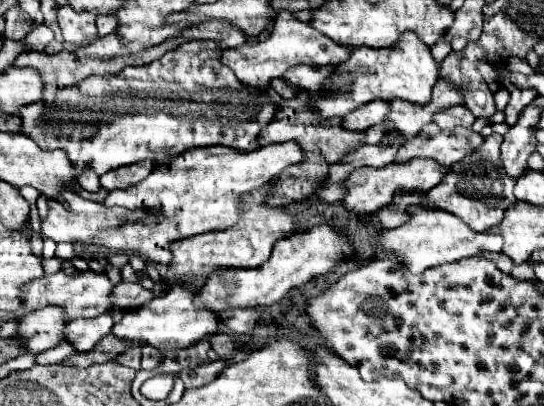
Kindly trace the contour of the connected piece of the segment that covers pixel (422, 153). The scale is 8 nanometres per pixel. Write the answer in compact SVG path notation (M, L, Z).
M427 125L415 139L407 141L395 161L409 161L415 157L427 157L437 161L439 165L451 167L461 161L469 153L473 153L479 145L483 145L483 137L475 131L441 131L437 125Z

